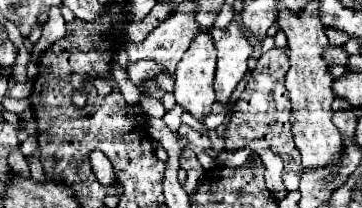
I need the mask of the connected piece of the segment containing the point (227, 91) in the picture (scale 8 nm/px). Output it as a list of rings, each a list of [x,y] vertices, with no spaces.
[[[231,21],[223,29],[211,27],[209,33],[213,35],[213,43],[219,51],[217,73],[215,73],[215,93],[217,93],[217,101],[221,105],[227,105],[231,101],[231,95],[237,83],[243,79],[247,71],[251,45],[245,29],[235,21]]]

